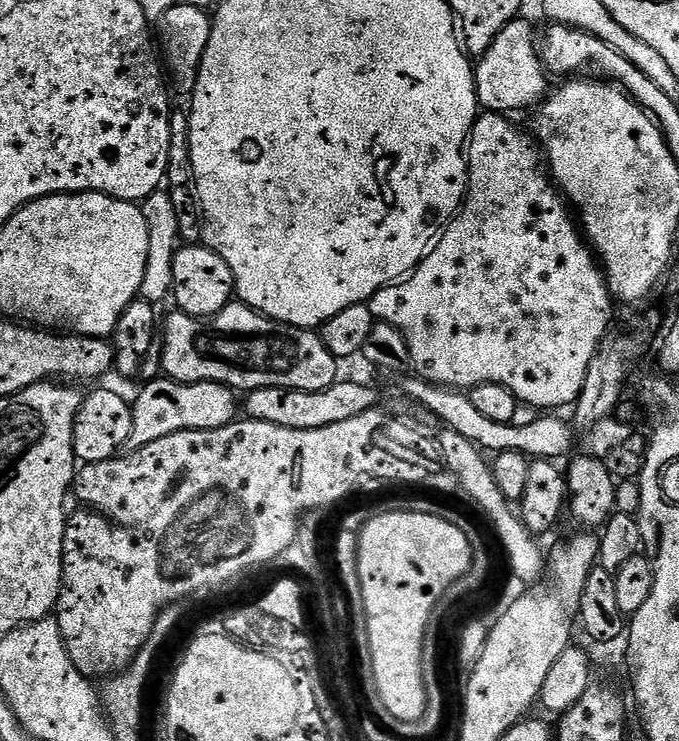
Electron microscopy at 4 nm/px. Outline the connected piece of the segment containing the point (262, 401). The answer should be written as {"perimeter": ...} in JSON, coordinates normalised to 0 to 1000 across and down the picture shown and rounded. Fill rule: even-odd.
{"perimeter":[[[496,511],[493,518],[480,526],[452,529],[433,526],[426,529],[421,524],[381,524],[364,530],[356,540],[356,551],[362,555],[364,565],[380,570],[398,570],[398,575],[421,575],[421,580],[474,580],[480,575],[492,575],[492,570],[510,570],[514,564],[527,564],[527,559],[539,559],[555,549],[554,529],[542,518],[529,518],[524,513]]]}

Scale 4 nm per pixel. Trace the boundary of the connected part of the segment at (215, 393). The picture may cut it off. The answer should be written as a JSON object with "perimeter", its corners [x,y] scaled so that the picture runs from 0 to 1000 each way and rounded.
{"perimeter":[[[237,510],[219,513],[211,522],[194,545],[194,579],[191,591],[186,591],[183,598],[184,611],[200,610],[209,602],[221,602],[221,596],[233,596],[233,591],[244,591],[244,586],[325,578],[343,571],[351,561],[349,530],[330,518],[264,518],[261,513]]]}

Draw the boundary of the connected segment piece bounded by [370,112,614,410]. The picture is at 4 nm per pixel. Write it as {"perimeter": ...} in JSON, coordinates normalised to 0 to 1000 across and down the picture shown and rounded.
{"perimeter":[[[713,151],[711,154],[703,155],[701,169],[697,170],[694,185],[686,196],[686,209],[689,213],[689,263],[683,266],[683,273],[677,277],[677,285],[673,286],[670,294],[660,301],[660,309],[645,327],[645,332],[638,335],[636,339],[624,347],[617,362],[611,363],[599,375],[582,383],[573,383],[570,389],[560,389],[548,398],[545,414],[558,436],[580,440],[598,456],[598,467],[604,467],[607,494],[611,506],[617,509],[617,511],[630,513],[636,518],[651,518],[657,524],[669,524],[673,526],[694,526],[711,518],[738,518],[739,521],[745,521],[745,526],[751,526],[760,533],[760,538],[767,547],[779,545],[784,551],[795,551],[789,553],[831,553],[825,551],[834,549],[835,545],[837,549],[847,547],[848,541],[853,540],[854,528],[863,516],[863,505],[869,499],[869,489],[878,482],[878,474],[884,470],[884,464],[890,460],[891,453],[897,452],[898,441],[895,443],[895,436],[901,432],[901,410],[904,412],[904,401],[901,395],[895,393],[895,379],[887,366],[885,358],[881,355],[873,336],[863,332],[862,320],[857,317],[856,309],[851,306],[850,298],[845,296],[844,287],[839,285],[832,266],[810,242],[809,233],[798,225],[798,205],[792,198],[791,190],[785,188],[779,179],[778,185],[769,174],[758,173],[748,162],[753,161],[750,161],[747,155],[728,151]]]}

